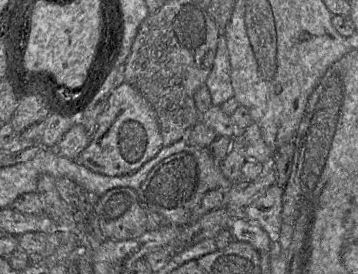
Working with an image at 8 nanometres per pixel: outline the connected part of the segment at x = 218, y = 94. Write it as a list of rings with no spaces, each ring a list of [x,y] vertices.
[[[221,36],[212,70],[206,80],[213,106],[221,106],[234,97],[230,77],[230,58],[225,36]]]

